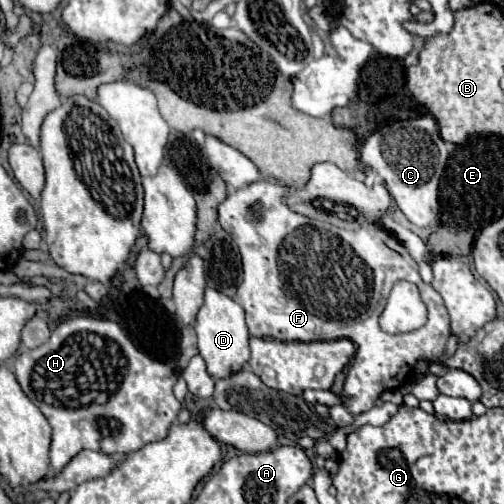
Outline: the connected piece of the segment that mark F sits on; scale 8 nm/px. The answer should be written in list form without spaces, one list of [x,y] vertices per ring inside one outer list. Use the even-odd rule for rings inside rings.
[[[257,181],[257,183],[251,183],[249,187],[241,187],[233,193],[227,195],[227,199],[221,203],[219,207],[219,223],[221,227],[231,235],[231,239],[237,243],[239,247],[239,253],[241,253],[241,263],[243,263],[243,281],[241,285],[237,287],[237,293],[233,295],[233,301],[239,303],[243,309],[245,309],[245,315],[247,315],[247,327],[249,327],[249,333],[253,337],[273,337],[273,339],[279,339],[279,341],[329,341],[329,339],[351,339],[357,347],[357,353],[351,361],[351,367],[347,371],[347,379],[345,379],[345,385],[341,389],[341,393],[337,393],[339,397],[343,397],[343,407],[347,407],[347,411],[351,415],[359,415],[359,413],[365,413],[369,411],[375,401],[379,399],[379,395],[383,391],[391,391],[391,389],[401,389],[407,381],[407,375],[409,371],[419,363],[419,361],[425,361],[425,363],[437,363],[443,353],[445,353],[445,343],[447,343],[447,337],[449,337],[449,315],[447,315],[447,309],[443,305],[443,299],[441,295],[437,295],[437,291],[433,291],[433,287],[429,287],[427,283],[423,283],[421,275],[419,275],[419,263],[409,255],[409,251],[395,239],[395,235],[391,235],[389,231],[385,231],[383,227],[379,225],[365,225],[365,227],[359,227],[357,231],[345,231],[345,229],[337,229],[329,223],[321,223],[321,221],[313,221],[313,219],[305,219],[303,215],[297,215],[293,211],[289,211],[289,207],[285,207],[283,203],[283,197],[287,195],[287,187],[279,185],[279,183],[273,183],[273,181]],[[397,281],[411,281],[419,287],[421,291],[421,297],[429,309],[429,323],[425,323],[421,329],[417,331],[411,331],[411,333],[397,333],[397,335],[389,335],[389,333],[383,333],[381,327],[379,327],[379,315],[385,307],[385,301],[389,297],[389,291],[393,287],[393,283]]]

